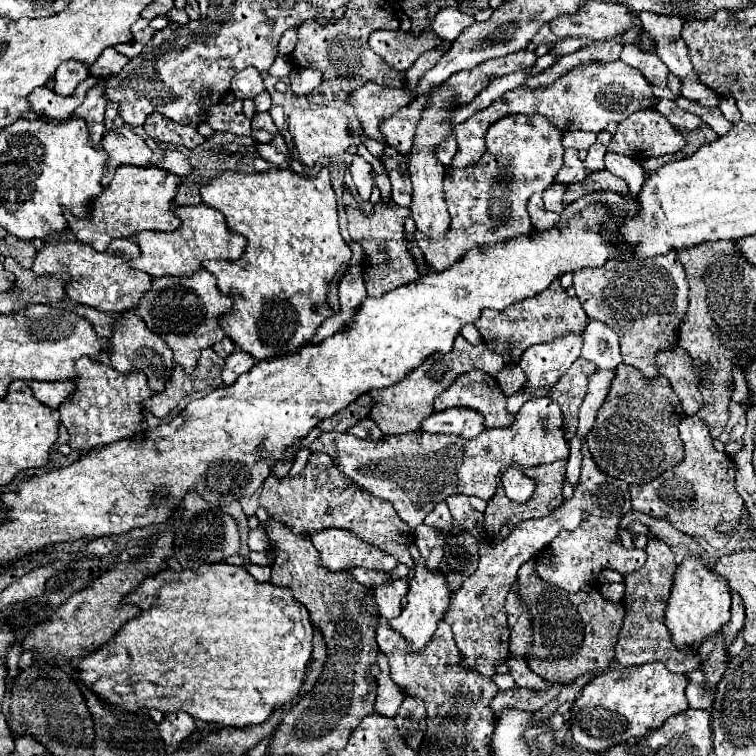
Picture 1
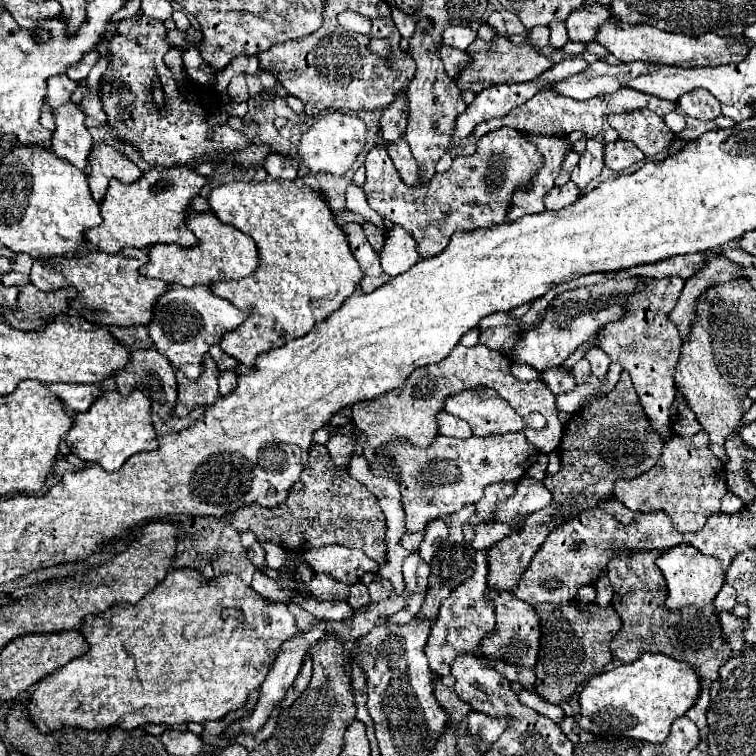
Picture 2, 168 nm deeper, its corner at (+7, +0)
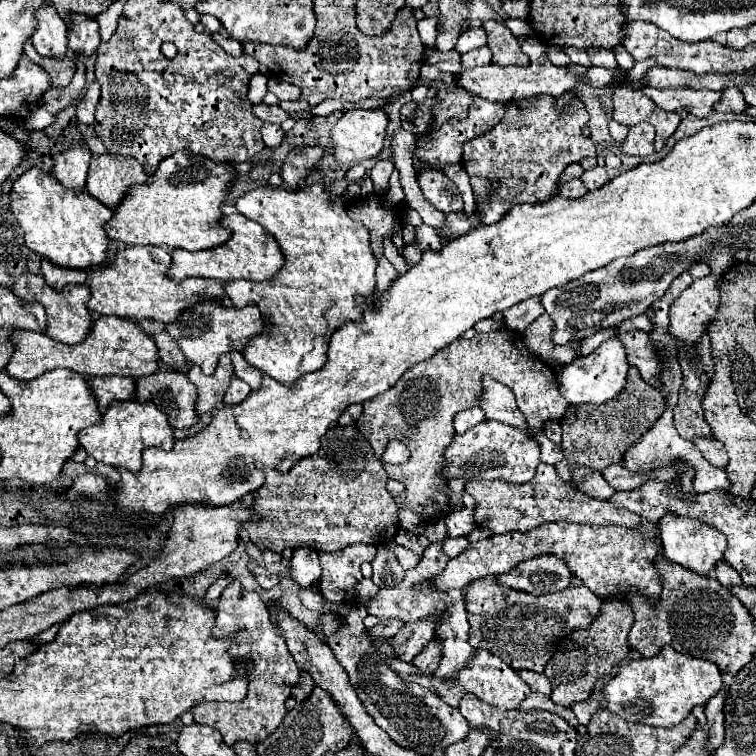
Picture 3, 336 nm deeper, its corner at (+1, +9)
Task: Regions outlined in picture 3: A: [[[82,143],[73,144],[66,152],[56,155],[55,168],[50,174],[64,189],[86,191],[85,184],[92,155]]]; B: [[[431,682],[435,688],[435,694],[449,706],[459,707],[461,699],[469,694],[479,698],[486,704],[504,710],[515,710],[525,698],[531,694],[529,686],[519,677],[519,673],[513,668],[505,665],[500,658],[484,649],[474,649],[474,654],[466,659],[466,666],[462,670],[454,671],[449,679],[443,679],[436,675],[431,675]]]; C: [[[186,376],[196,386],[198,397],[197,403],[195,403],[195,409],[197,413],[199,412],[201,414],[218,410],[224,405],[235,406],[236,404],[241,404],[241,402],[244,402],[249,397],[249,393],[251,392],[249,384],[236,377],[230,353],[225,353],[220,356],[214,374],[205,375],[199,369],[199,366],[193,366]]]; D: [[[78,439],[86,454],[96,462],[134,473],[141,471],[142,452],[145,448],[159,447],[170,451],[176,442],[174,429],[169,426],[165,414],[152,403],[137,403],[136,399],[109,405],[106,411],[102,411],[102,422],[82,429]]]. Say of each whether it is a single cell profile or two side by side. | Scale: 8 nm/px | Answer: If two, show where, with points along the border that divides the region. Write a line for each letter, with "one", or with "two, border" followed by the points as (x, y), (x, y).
A: one
B: one
C: two, border (235, 377), (223, 394), (221, 402), (223, 405)
D: one

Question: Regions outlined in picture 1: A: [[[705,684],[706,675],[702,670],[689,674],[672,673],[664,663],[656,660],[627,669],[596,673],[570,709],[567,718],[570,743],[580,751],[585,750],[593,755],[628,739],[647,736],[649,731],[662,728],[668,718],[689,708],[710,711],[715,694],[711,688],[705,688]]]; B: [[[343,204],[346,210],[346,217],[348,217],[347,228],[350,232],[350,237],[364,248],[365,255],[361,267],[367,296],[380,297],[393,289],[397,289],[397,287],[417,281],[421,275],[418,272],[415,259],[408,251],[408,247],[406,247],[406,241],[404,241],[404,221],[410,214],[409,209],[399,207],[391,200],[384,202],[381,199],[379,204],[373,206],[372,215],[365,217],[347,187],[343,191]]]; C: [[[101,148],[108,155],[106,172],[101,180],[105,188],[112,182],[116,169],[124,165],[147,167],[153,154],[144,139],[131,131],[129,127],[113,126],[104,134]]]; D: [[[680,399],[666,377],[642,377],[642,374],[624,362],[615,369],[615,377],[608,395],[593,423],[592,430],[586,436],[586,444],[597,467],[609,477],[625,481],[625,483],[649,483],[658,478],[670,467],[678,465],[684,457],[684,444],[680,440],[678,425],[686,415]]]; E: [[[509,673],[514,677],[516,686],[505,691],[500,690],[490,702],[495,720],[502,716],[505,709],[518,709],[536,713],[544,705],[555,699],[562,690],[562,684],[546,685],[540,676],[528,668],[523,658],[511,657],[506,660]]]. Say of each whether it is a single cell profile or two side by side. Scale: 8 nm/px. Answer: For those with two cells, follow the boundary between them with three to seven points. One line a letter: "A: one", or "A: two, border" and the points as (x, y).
A: two, border (687, 674), (688, 681), (685, 687), (685, 697), (689, 707)
B: one
C: one
D: one
E: two, border (516, 686), (536, 691), (547, 686)

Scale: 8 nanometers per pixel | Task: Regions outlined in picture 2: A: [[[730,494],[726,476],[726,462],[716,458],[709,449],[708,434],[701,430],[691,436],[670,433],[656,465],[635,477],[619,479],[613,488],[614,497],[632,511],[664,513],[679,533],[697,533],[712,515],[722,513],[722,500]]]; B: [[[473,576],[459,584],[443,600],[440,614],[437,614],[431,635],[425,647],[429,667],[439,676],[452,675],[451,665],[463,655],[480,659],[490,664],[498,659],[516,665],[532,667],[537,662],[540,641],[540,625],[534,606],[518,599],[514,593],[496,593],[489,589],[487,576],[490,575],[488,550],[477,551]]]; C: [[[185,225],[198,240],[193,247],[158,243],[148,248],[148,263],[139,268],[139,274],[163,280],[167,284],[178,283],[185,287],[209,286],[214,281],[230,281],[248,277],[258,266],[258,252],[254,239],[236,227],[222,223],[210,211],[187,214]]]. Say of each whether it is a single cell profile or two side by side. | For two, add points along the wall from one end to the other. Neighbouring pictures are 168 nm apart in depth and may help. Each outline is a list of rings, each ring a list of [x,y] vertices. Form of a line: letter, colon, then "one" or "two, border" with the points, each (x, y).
A: one
B: two, border (489, 589), (487, 595), (494, 607), (495, 631), (481, 643), (481, 648), (491, 661)
C: one

